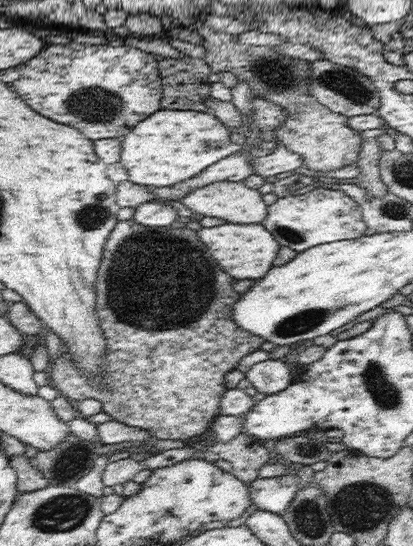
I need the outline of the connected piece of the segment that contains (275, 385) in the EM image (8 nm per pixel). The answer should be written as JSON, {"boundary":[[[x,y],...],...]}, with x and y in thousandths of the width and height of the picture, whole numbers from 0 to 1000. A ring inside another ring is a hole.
{"boundary":[[[649,656],[644,661],[615,667],[593,690],[625,718],[659,723],[692,712],[707,701],[700,668],[673,658]]]}

